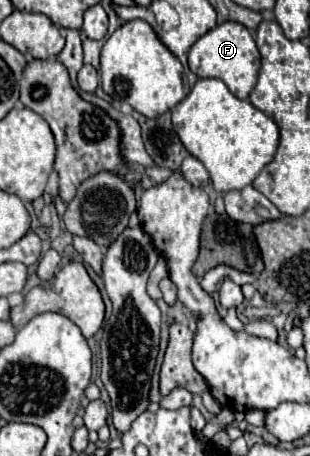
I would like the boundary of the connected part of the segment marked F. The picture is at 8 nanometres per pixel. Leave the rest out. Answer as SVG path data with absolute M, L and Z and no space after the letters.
M224 23L208 31L204 37L200 37L188 51L188 65L190 71L196 73L200 79L216 77L226 83L232 95L238 95L240 99L248 99L250 91L254 89L258 81L260 71L260 53L254 43L254 37L250 31L240 23Z

